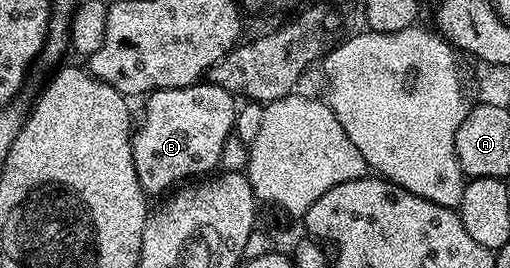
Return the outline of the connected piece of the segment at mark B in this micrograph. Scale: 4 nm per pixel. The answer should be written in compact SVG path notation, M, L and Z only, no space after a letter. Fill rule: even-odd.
M199 81L190 87L151 91L145 96L144 103L146 112L142 115L142 124L139 127L137 124L132 138L136 177L147 196L154 197L166 190L169 192L175 185L195 177L209 176L215 170L213 167L221 161L226 142L236 131L235 96L220 85Z

